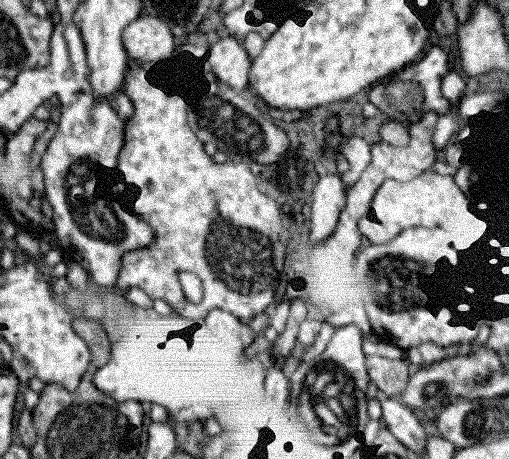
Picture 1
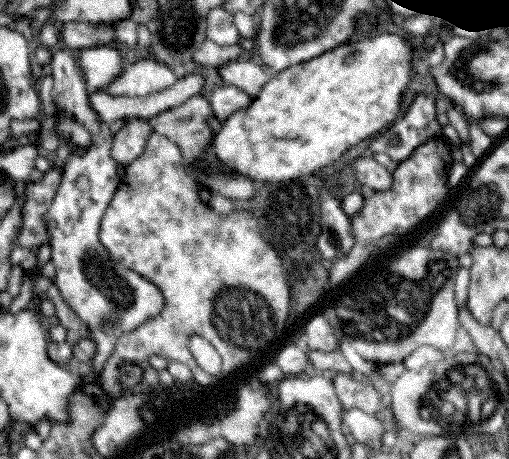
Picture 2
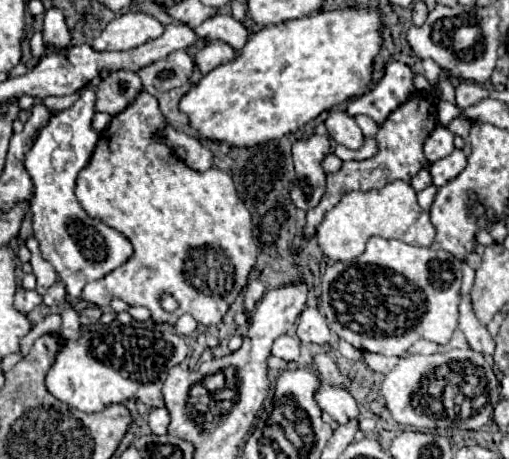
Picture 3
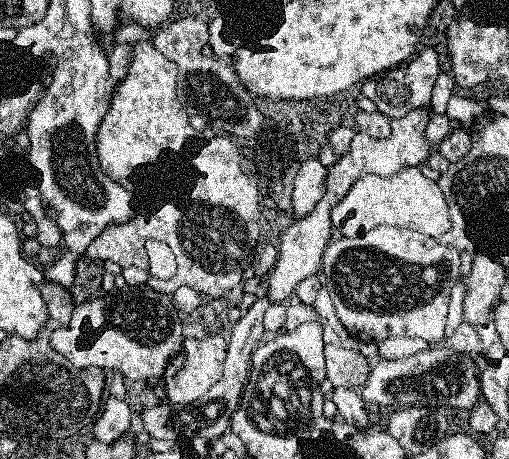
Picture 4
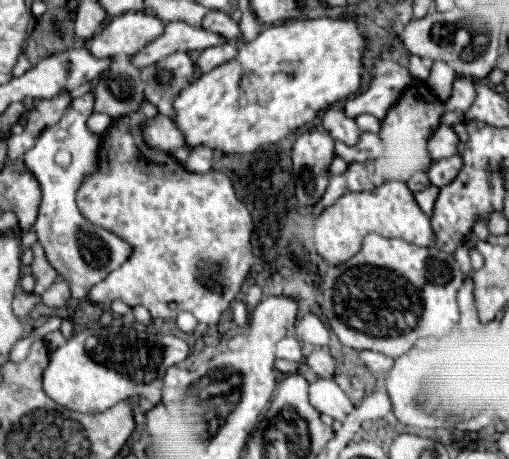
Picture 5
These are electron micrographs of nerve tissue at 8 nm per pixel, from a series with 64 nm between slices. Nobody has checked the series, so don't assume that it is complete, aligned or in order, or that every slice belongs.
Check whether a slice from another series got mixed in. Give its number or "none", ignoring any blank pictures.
none

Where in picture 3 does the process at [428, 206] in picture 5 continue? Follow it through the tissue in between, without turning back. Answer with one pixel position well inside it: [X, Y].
[426, 198]

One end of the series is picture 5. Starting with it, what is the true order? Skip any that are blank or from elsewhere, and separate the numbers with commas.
5, 3, 2, 4, 1

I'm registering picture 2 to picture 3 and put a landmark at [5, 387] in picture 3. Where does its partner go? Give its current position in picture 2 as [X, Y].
[43, 445]

